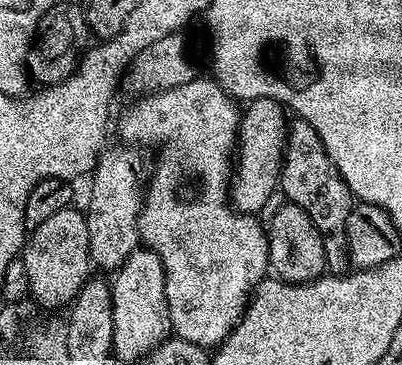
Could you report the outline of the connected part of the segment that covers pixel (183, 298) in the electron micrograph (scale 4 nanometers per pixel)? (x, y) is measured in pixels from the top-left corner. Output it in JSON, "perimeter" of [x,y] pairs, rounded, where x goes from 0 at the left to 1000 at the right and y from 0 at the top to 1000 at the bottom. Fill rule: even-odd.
{"perimeter":[[[495,211],[448,233],[438,244],[381,252],[336,288],[326,304],[313,304],[303,315],[303,329],[291,329],[289,359],[316,381],[316,395],[356,392],[363,403],[403,403],[403,438],[393,447],[393,460],[383,468],[383,482],[368,490],[368,510],[358,523],[353,548],[353,581],[343,597],[343,649],[351,674],[366,677],[371,688],[386,688],[408,726],[408,770],[413,773],[413,822],[418,825],[418,858],[423,860],[423,890],[430,915],[458,934],[478,934],[490,951],[515,956],[540,953],[545,940],[555,940],[577,912],[577,901],[592,888],[612,841],[622,833],[622,814],[634,792],[664,762],[672,742],[672,649],[659,619],[639,611],[634,592],[622,584],[604,584],[577,564],[567,537],[577,523],[577,438],[587,425],[592,400],[592,329],[597,323],[595,285],[580,271],[557,241],[537,225],[530,211]],[[460,479],[485,479],[493,488],[493,537],[485,545],[450,545],[443,521],[453,512],[453,488]]]}

